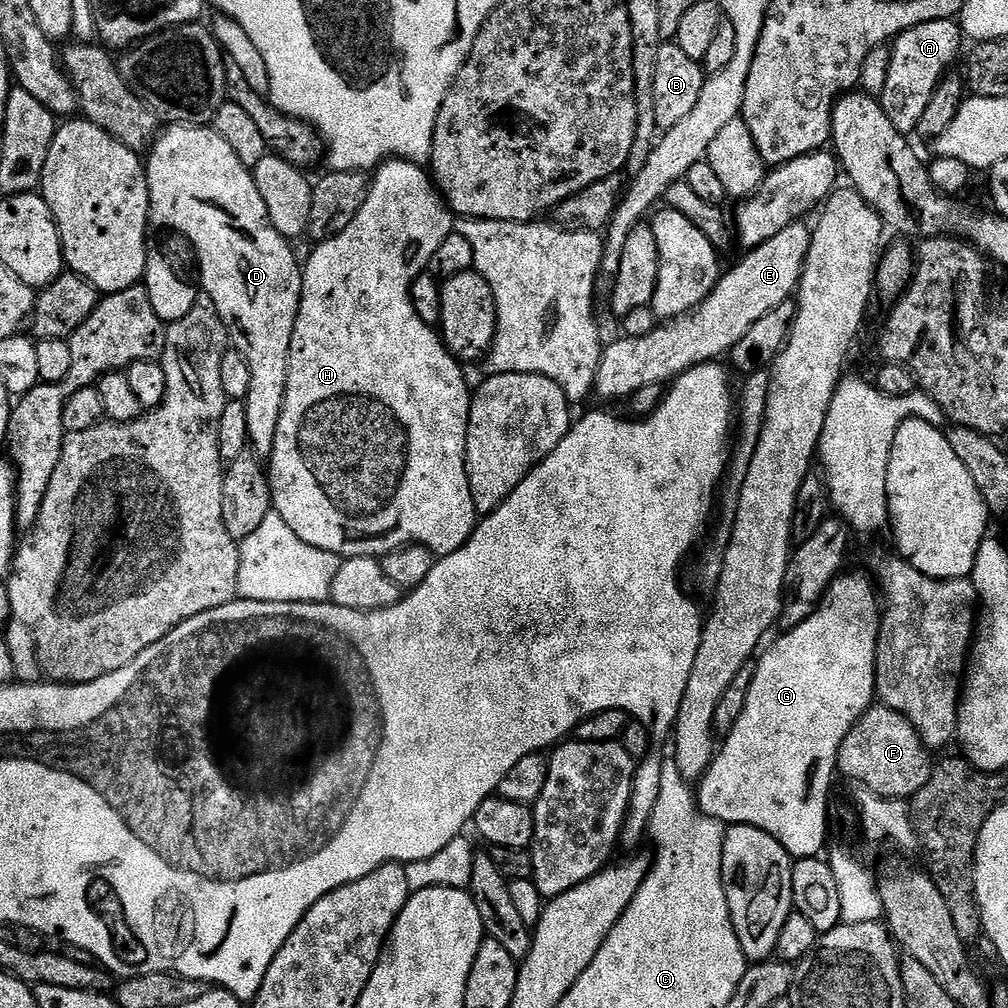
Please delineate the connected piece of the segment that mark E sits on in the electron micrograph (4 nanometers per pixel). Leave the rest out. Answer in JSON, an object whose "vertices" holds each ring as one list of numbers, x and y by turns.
{"vertices":[[794,222,782,230,782,234,774,234,770,242,762,242,757,248,751,249,748,256,741,264,736,264,732,269,725,271,721,275,719,282,714,286,714,290,703,302,685,316,680,316,675,320,669,320,653,327,650,334,645,337,624,336,610,343,603,349,601,354,601,364,598,366,595,395,600,395,604,400,620,400,623,396,632,396,635,392,640,392,643,388,652,388,655,384,661,386,681,376,686,370,690,370,699,364,719,361,727,357,732,351,732,347,738,342,742,342,742,337,758,318,766,318,770,310,782,306,782,302,793,299,794,293,800,287,800,275,806,262,808,247,812,242,812,234,809,225,804,222]]}

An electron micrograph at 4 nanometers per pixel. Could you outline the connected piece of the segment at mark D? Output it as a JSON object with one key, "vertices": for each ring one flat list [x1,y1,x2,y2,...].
{"vertices":[[225,102,218,110,214,127,174,124,165,129,155,137,151,145,152,153,150,148,146,156,145,172,150,194,148,219,153,225,161,224,164,228,181,232,196,247,203,295,214,302,228,331,231,347,237,348,250,366,250,394,244,399,248,443,256,456,268,458,272,455,278,418,284,409,290,342,294,338,304,277,301,261,296,261,288,245,291,243,278,234,278,230,274,230,266,202,262,202,262,194,258,194,258,186,250,171,258,166,258,162,262,162,264,156,269,155,270,149,246,110,231,102]]}

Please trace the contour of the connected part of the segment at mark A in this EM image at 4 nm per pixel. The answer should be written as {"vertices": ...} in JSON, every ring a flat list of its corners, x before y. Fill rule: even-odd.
{"vertices":[[943,20,942,22,926,22,922,26,914,26,897,36,891,45,890,74,886,74,886,86,884,92,878,97,884,112,894,122,894,126,902,133,915,133,918,126,918,118,926,110,926,102,934,94,934,90,940,85,940,81,949,75,952,63,960,56,960,40,962,41,962,29,956,20]]}

